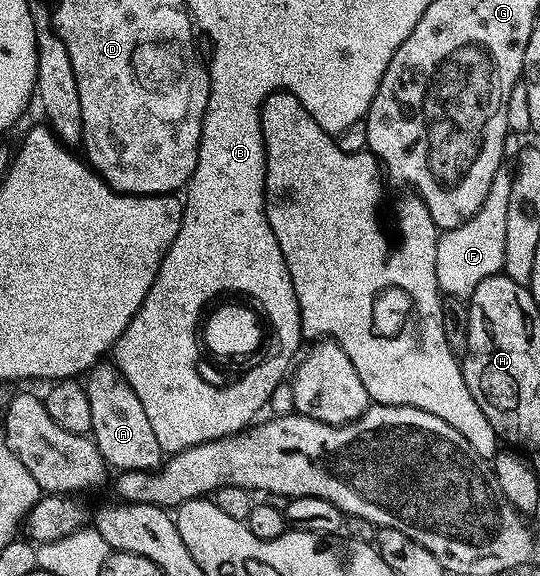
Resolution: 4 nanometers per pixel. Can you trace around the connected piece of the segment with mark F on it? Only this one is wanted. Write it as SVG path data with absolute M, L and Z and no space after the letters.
M503 167L491 183L491 191L483 207L461 227L444 230L437 239L437 278L442 294L472 298L473 292L487 279L504 274L507 257L507 214L511 207L511 187L515 173Z

